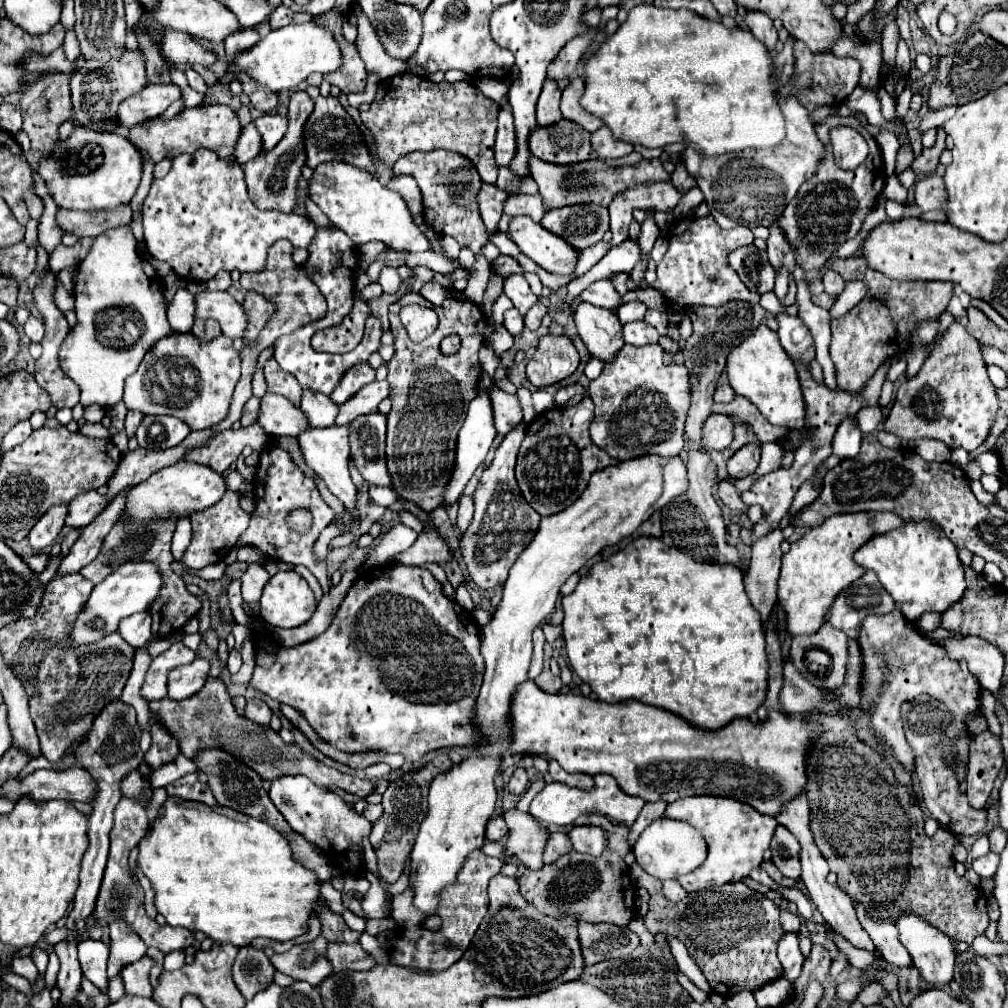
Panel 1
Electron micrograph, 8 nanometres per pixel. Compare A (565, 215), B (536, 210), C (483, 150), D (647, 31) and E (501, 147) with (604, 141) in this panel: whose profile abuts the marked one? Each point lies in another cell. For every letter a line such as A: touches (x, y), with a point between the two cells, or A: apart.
A: apart
B: apart
C: apart
D: touches (617, 138)
E: apart

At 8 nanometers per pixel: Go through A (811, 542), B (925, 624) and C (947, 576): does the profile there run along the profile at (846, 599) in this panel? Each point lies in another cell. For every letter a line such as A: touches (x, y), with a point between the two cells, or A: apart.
A: touches (842, 591)
B: apart
C: touches (882, 586)

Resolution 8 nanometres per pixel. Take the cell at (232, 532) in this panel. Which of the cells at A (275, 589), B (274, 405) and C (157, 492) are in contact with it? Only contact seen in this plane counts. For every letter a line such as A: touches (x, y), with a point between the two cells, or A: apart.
A: apart
B: apart
C: touches (209, 506)

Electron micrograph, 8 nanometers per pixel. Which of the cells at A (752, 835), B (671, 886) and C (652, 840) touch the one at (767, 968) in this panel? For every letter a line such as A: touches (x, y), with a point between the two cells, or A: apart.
A: touches (715, 887)
B: touches (669, 899)
C: touches (646, 871)

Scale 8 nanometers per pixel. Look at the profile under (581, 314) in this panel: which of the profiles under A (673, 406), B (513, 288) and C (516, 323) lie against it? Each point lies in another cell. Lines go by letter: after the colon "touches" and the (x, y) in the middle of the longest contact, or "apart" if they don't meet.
A: touches (615, 355)
B: apart
C: apart

